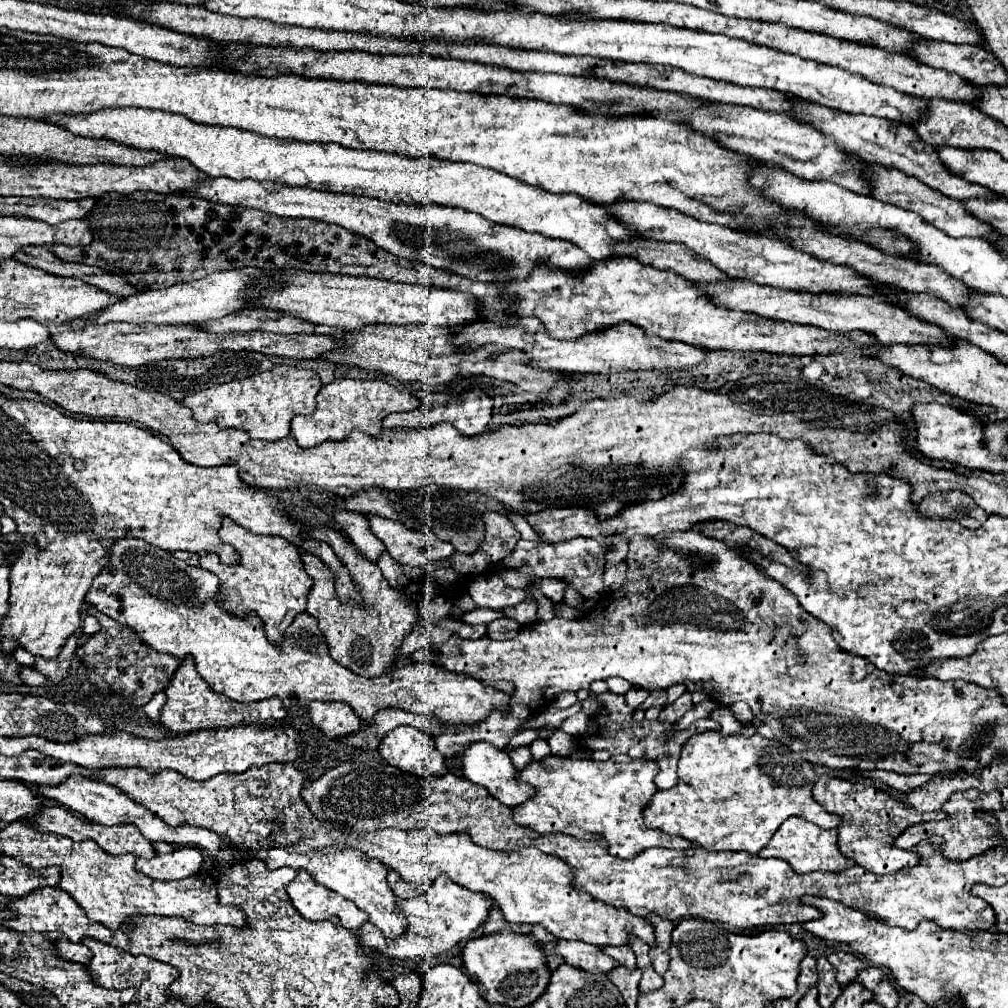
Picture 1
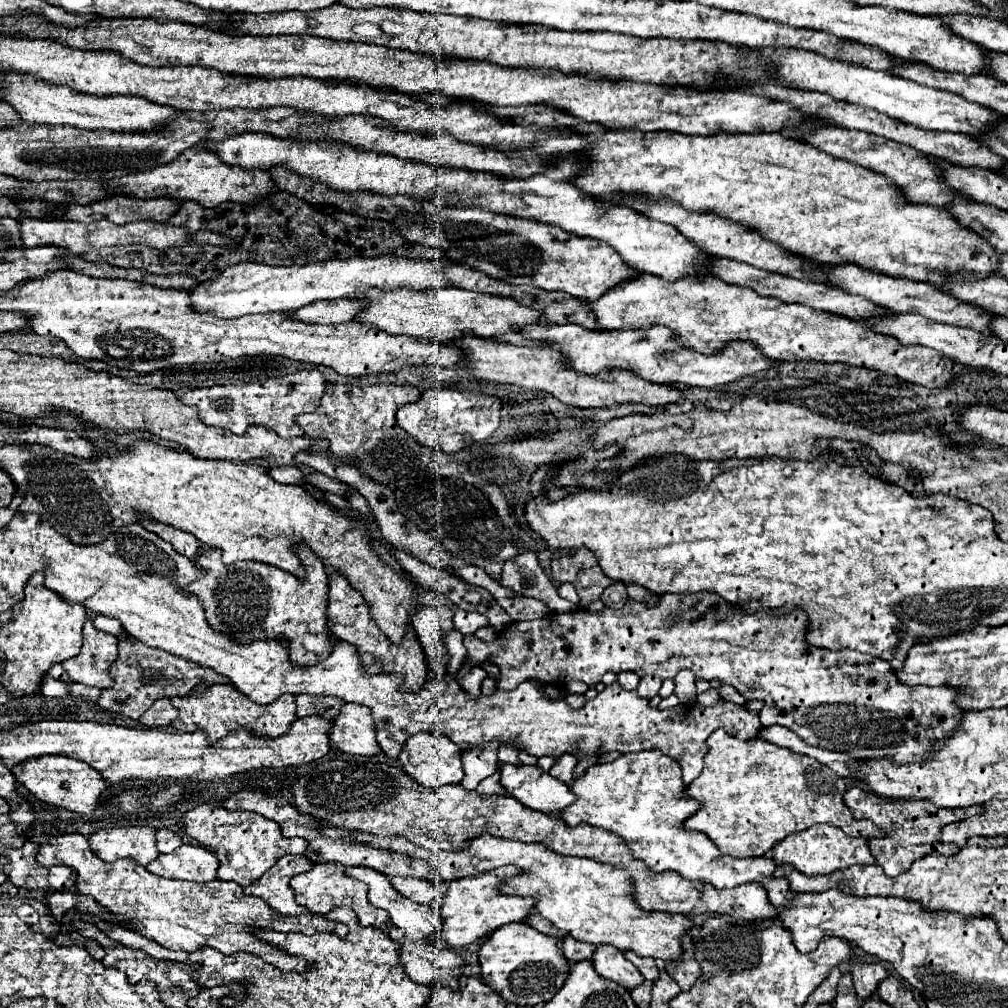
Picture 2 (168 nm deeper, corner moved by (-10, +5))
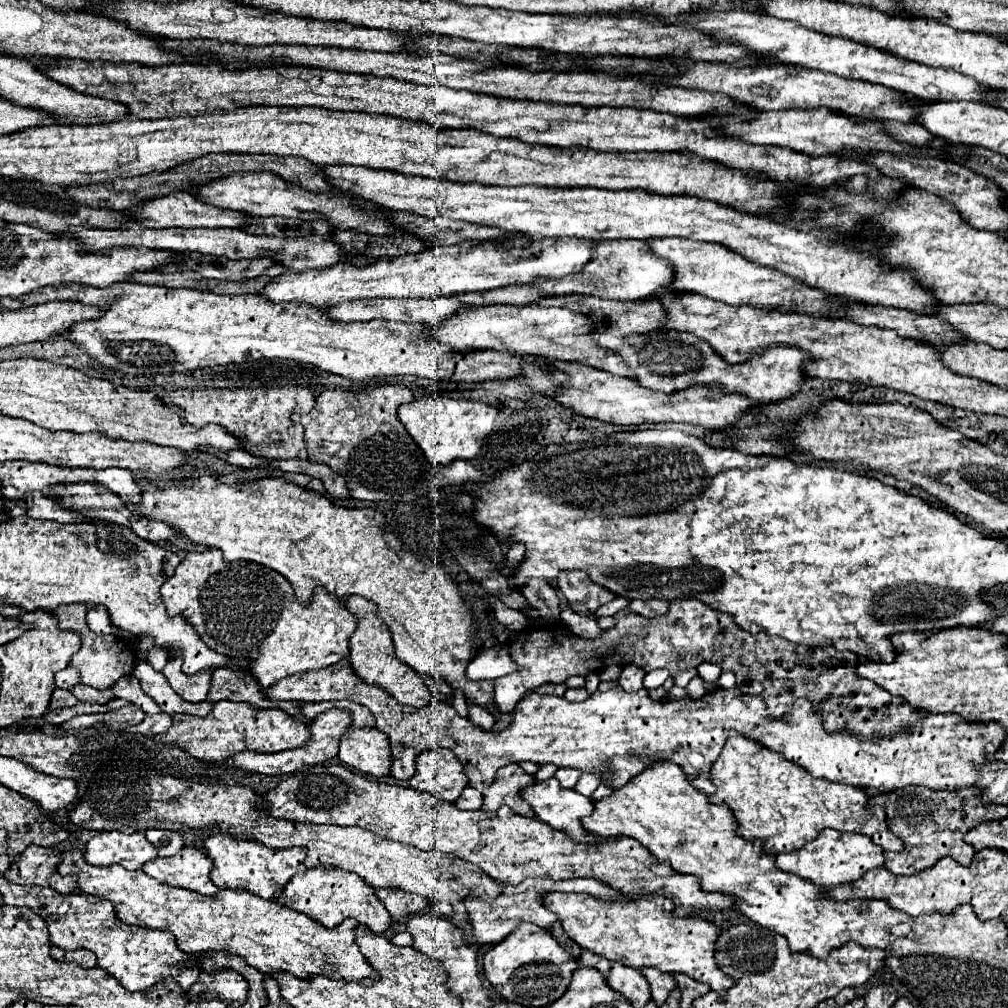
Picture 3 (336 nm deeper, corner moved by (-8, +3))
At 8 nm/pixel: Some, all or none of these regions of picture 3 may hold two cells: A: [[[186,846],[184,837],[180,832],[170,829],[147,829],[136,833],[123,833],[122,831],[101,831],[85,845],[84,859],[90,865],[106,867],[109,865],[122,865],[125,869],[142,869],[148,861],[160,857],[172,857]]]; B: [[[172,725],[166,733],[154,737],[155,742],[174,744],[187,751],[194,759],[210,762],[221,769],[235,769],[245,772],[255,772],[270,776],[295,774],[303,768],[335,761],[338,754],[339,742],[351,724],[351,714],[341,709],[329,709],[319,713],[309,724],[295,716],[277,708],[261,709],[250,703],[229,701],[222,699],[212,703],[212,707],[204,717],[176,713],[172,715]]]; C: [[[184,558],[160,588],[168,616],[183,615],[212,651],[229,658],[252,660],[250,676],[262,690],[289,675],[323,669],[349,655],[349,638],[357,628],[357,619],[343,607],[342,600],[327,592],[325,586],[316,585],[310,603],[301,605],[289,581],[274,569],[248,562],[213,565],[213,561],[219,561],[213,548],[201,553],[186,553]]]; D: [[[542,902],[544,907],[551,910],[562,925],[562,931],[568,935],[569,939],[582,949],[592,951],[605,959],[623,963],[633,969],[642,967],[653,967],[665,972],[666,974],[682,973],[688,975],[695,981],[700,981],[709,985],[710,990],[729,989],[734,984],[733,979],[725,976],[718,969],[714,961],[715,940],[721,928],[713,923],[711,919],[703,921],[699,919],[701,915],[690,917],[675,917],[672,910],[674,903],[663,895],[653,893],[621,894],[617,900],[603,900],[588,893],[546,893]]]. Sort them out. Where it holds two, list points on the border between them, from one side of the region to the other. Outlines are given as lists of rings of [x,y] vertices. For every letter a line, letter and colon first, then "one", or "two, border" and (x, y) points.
A: two, border (144, 831), (144, 835), (156, 848), (158, 855)
B: two, border (308, 724), (309, 736), (300, 746), (276, 752), (241, 750), (231, 754), (217, 765)
C: one
D: one

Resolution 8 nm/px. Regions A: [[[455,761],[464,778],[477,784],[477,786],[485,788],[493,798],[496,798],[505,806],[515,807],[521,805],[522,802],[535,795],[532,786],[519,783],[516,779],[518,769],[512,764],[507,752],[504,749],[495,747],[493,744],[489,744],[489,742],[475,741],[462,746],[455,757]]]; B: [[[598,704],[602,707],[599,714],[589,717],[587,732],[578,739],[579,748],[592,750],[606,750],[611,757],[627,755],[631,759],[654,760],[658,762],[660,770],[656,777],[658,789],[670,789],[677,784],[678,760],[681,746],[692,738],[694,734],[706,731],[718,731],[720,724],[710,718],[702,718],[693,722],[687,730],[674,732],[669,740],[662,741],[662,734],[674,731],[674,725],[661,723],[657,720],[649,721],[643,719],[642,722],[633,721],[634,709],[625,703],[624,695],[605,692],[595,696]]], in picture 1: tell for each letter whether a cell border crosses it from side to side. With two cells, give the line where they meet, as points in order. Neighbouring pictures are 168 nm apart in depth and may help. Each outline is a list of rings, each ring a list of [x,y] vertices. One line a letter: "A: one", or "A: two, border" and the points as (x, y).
A: one
B: one

